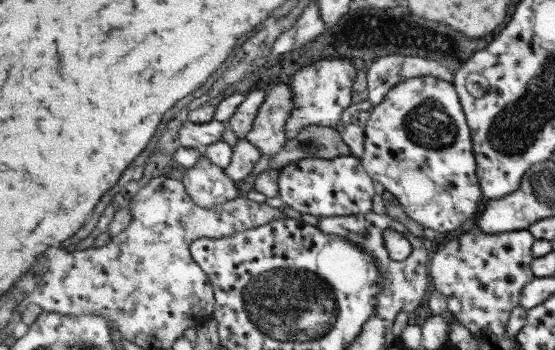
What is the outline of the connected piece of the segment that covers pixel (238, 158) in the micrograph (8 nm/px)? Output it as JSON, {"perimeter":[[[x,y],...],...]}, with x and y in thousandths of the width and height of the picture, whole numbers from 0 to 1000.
{"perimeter":[[[429,400],[427,414],[420,417],[418,466],[404,491],[423,520],[441,526],[468,451],[472,434],[465,417],[454,414],[447,400]]]}

